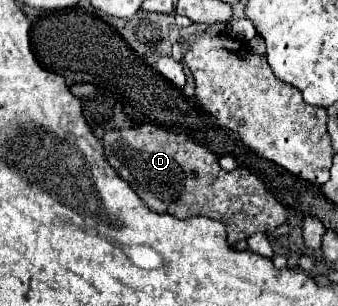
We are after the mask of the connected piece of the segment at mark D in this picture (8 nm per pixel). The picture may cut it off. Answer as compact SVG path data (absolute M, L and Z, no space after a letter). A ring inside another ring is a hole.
M143 122L139 128L115 128L105 132L103 146L107 162L131 184L151 210L169 212L177 218L207 216L221 220L231 246L255 232L273 230L287 220L287 210L271 196L259 176L251 174L247 168L225 172L217 156L185 132L177 134L153 122Z

